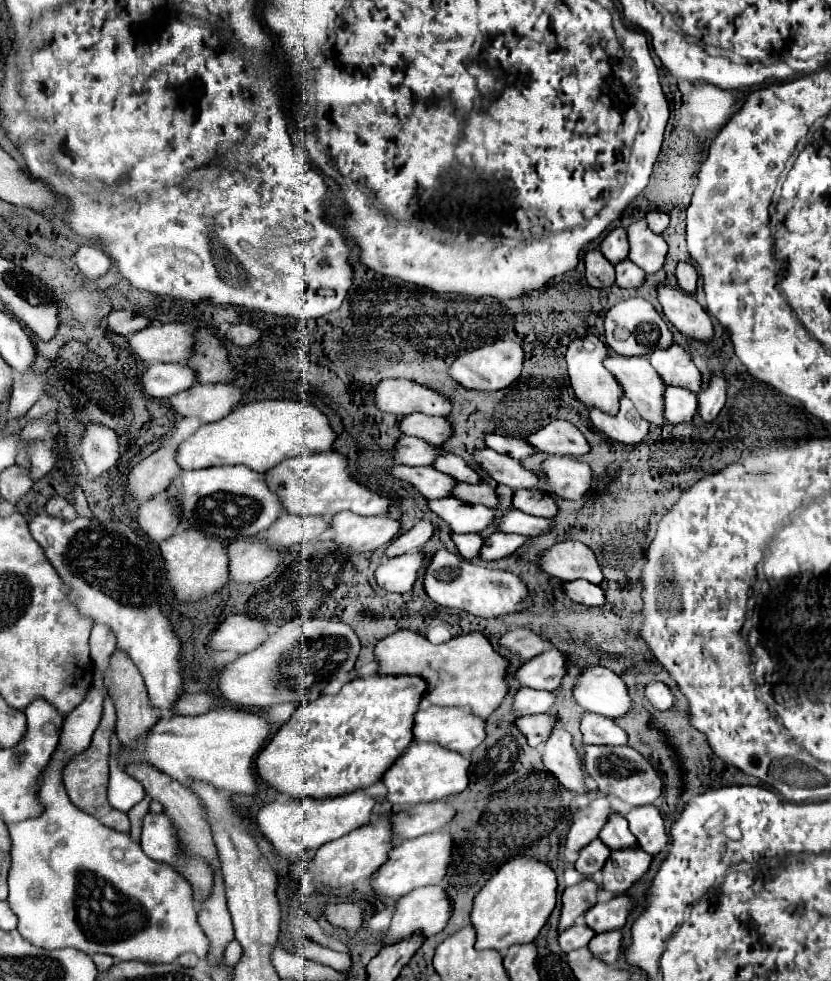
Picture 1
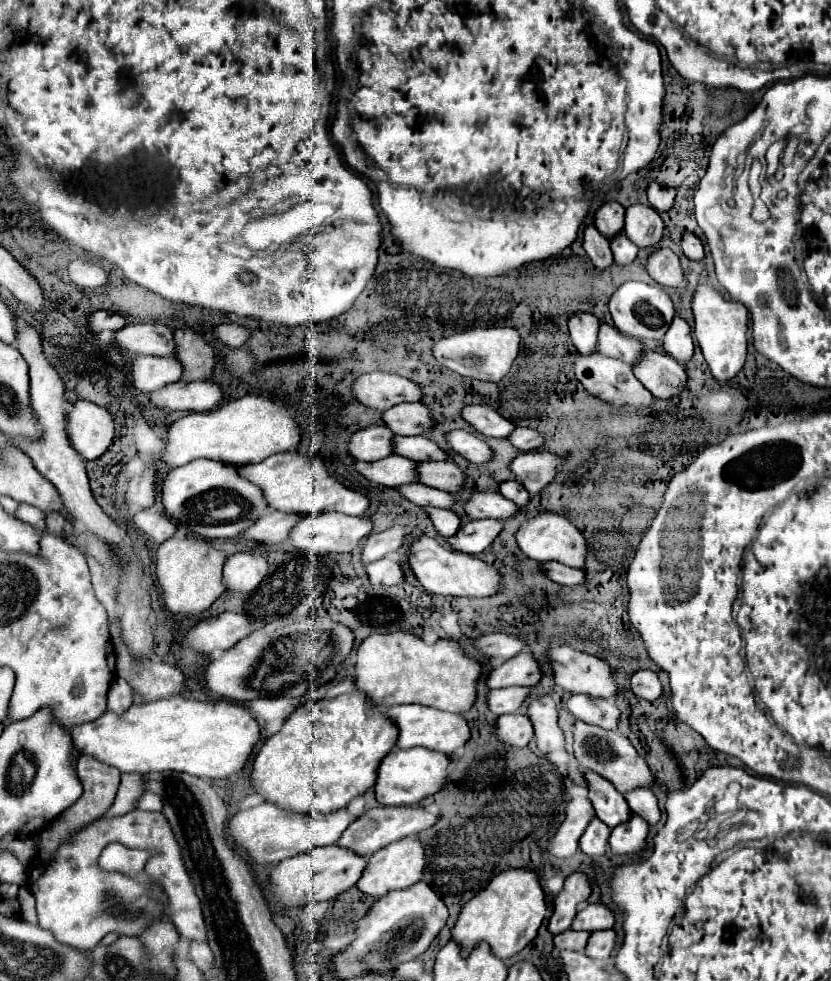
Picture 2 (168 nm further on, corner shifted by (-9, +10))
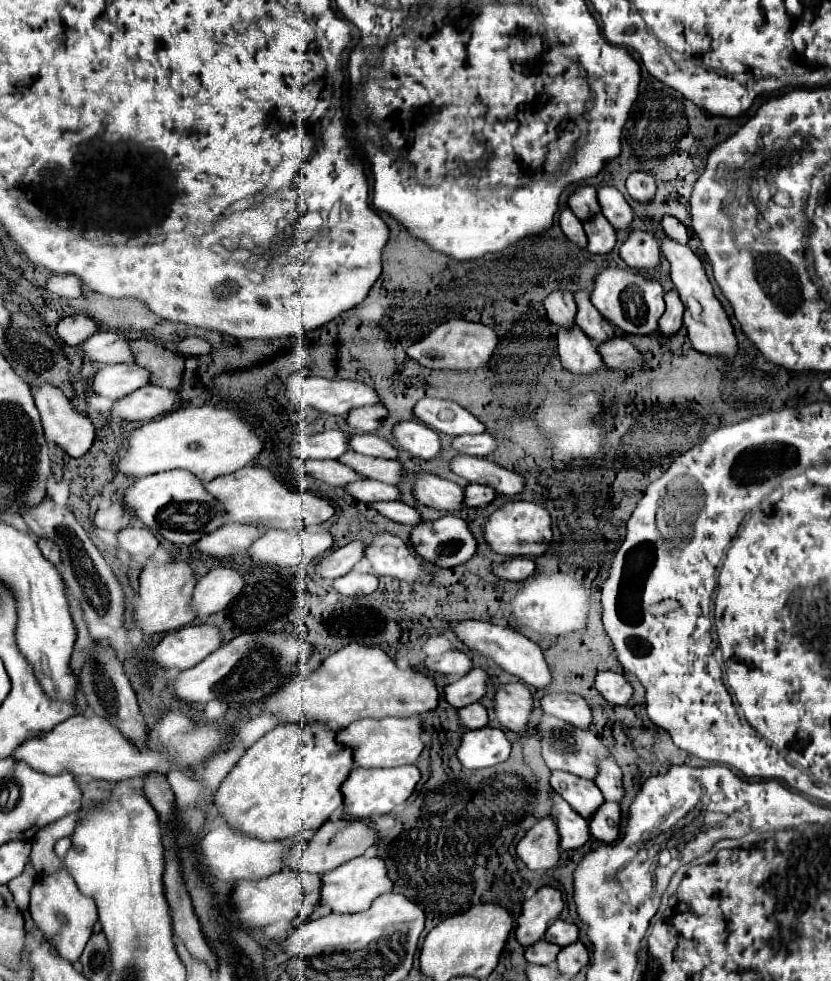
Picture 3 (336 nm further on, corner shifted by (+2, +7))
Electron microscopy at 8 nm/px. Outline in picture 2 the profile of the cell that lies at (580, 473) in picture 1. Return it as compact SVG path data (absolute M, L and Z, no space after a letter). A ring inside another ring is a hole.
M532 450L518 454L510 468L516 474L516 480L522 482L532 496L536 496L544 486L558 478L558 474L564 468L564 458L546 450Z

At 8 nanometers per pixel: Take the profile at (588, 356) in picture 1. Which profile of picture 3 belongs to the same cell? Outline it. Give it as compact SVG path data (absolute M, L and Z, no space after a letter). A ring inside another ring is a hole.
M553 291L543 299L547 317L559 327L571 327L575 321L575 301L569 291Z

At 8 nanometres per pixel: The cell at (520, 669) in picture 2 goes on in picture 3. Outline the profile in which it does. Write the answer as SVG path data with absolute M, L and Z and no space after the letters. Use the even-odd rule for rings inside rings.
M471 669L465 677L447 685L443 689L445 693L443 697L451 707L457 707L457 709L471 705L485 695L485 683L487 683L487 673L483 669Z

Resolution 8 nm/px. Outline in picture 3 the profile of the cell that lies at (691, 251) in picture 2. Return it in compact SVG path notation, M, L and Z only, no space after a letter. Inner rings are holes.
M665 215L665 217L661 219L661 225L663 225L663 231L665 231L671 239L675 239L675 241L679 241L679 243L687 243L687 229L685 229L685 225L679 223L675 217Z

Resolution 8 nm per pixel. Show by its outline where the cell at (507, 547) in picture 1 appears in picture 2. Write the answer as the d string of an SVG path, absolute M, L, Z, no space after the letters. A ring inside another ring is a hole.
M470 520L470 522L466 522L462 526L462 530L454 538L448 538L448 542L452 544L452 548L456 548L460 552L480 554L480 552L484 552L498 538L500 532L502 532L502 522L500 520Z

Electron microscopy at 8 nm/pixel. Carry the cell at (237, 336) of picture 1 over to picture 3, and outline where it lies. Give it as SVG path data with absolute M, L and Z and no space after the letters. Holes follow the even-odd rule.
M189 337L189 339L183 339L183 341L177 345L177 351L179 351L179 355L183 355L183 357L197 357L197 355L207 355L207 353L211 351L211 345L209 345L205 339Z

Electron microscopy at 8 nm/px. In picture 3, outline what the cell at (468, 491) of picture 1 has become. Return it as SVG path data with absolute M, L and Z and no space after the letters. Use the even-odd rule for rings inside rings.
M347 451L343 453L339 459L339 463L351 467L357 475L361 475L363 479L373 479L373 481L381 481L381 483L391 483L395 485L399 479L399 471L401 465L397 461L391 459L371 459L367 455L359 455L355 451Z

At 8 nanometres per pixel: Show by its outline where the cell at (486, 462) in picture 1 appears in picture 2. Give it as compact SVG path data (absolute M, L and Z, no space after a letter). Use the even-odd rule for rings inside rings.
M454 430L446 436L446 440L452 446L452 450L456 450L458 454L462 454L466 460L470 460L474 464L486 464L494 456L492 448L476 434L470 434L464 430Z

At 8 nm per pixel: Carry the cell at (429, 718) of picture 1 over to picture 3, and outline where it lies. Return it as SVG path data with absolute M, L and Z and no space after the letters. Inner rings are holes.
M359 719L349 727L337 731L335 739L353 751L353 765L355 767L401 767L411 765L417 761L421 751L425 749L425 741L419 737L421 733L421 719Z

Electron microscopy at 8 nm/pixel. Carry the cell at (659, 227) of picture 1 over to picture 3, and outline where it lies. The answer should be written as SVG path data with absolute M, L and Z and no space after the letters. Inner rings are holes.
M635 171L627 177L627 191L637 201L649 201L655 195L657 185L651 175L647 175L643 171Z

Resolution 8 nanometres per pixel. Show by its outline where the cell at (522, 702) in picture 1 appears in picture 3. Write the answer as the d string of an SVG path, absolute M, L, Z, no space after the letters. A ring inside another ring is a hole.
M471 703L463 709L457 709L459 723L463 723L463 729L479 729L487 725L487 711L481 707L481 703Z

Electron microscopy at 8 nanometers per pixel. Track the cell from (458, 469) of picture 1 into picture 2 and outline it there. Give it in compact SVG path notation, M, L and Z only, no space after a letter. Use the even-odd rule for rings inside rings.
M396 436L394 452L406 456L410 460L450 460L448 452L444 452L436 442L426 436Z

